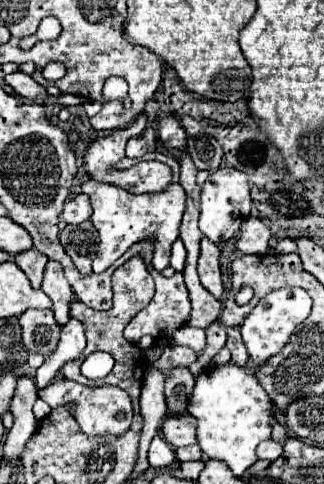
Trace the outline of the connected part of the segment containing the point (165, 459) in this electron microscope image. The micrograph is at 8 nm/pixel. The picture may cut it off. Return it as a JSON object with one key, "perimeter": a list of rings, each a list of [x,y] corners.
{"perimeter":[[[157,434],[149,446],[149,464],[151,466],[165,466],[175,460],[175,452],[169,446],[169,442],[163,440],[161,434]]]}

